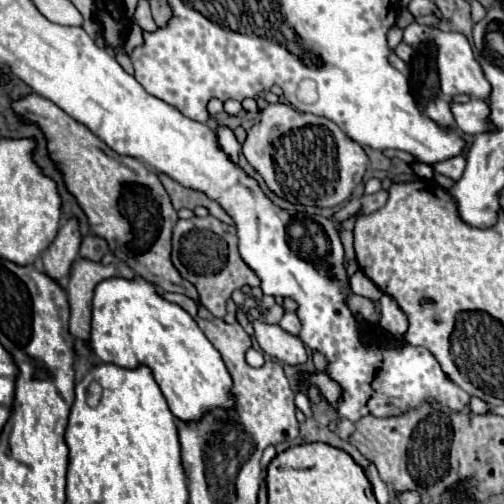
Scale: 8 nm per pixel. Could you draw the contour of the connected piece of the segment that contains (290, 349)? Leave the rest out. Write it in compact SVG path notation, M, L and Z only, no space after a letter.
M254 320L252 324L254 324L256 340L266 354L274 356L276 360L280 360L282 364L288 364L288 366L306 364L308 354L298 336L290 336L280 326L276 326L276 324L270 326L262 320Z

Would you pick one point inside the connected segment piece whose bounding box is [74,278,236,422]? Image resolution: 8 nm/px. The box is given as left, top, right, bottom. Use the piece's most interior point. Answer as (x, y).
(132, 326)

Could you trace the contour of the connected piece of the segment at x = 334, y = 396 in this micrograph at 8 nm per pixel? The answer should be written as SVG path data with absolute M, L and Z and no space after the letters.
M328 374L308 376L308 378L302 378L302 382L304 382L304 380L312 380L312 382L316 382L316 384L320 386L320 390L322 390L324 398L326 398L326 400L328 400L332 406L336 406L336 404L338 404L338 398L340 398L342 390L338 388L338 384L336 384L336 382L332 382L332 378L330 378Z

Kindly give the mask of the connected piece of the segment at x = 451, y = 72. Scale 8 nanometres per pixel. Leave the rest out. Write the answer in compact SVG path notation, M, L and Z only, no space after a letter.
M412 22L406 30L404 30L404 42L418 48L424 42L432 40L438 46L438 74L440 74L440 90L446 96L454 96L454 94L468 94L468 96L476 96L482 100L490 98L490 82L486 80L480 64L476 62L472 48L468 44L468 40L464 38L464 34L454 34L454 32L444 32L440 28L428 28L428 26L420 26L416 22Z

